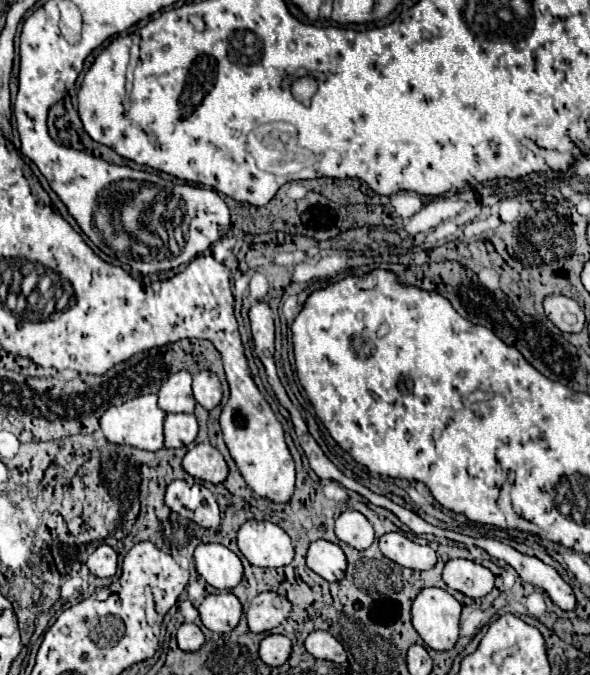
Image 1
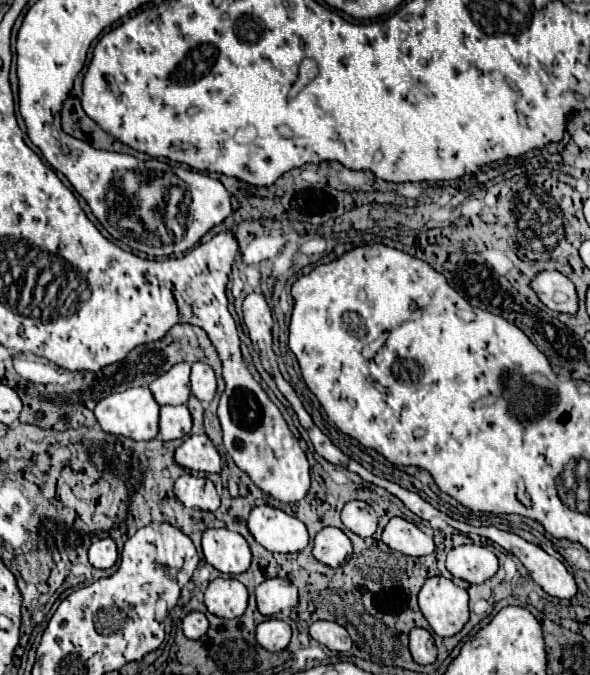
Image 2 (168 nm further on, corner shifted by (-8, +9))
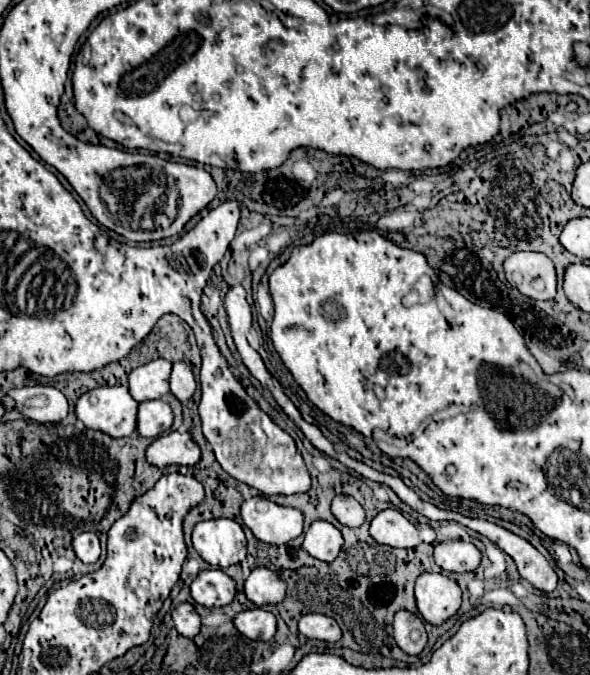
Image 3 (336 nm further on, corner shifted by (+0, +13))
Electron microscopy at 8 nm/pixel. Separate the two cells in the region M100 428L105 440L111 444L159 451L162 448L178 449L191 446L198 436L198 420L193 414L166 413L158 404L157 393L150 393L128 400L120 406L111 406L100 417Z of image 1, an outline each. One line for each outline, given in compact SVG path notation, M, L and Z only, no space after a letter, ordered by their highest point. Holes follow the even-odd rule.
M150 393L128 400L120 406L111 406L100 417L100 428L105 440L111 444L127 445L134 448L159 451L164 445L164 419L167 413L158 404L157 393Z
M167 413L164 419L164 445L168 449L191 446L198 436L198 420L193 414Z

